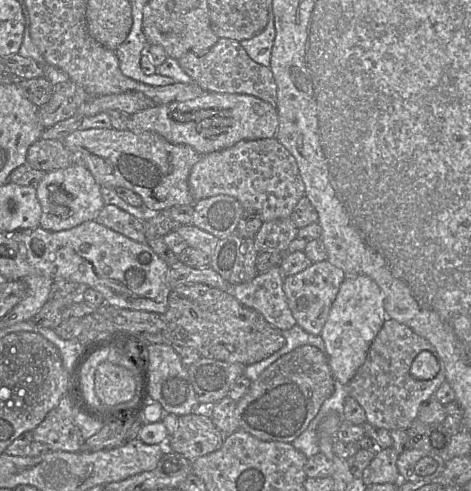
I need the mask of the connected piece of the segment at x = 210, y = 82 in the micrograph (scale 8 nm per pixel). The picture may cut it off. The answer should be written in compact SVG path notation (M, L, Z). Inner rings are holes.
M218 39L206 54L198 57L201 61L201 75L193 82L205 92L251 95L276 106L277 85L270 67L253 61L240 42L233 39Z

